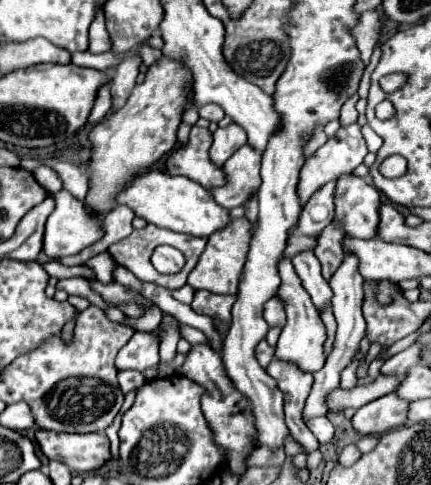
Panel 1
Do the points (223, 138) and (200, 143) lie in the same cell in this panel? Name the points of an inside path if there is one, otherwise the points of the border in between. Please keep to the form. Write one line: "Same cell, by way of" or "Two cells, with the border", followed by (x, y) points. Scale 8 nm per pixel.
Two cells, with the border (212, 135), (211, 147), (208, 153), (211, 162), (215, 166), (222, 168)

